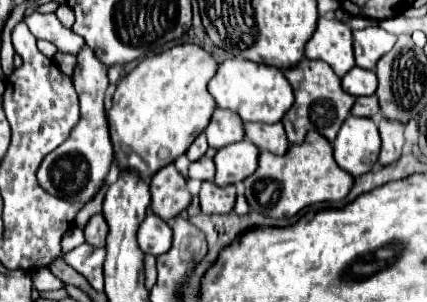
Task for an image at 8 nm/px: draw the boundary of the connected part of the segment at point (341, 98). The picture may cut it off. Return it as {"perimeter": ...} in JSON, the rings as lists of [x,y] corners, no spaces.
{"perimeter":[[[303,59],[301,65],[285,71],[285,77],[291,83],[293,93],[295,93],[293,107],[281,119],[281,123],[283,123],[285,131],[287,131],[287,139],[291,143],[301,143],[305,139],[307,131],[317,131],[317,133],[321,133],[323,137],[327,137],[333,143],[339,127],[343,125],[347,115],[351,113],[351,107],[355,105],[355,97],[343,91],[341,79],[323,61]]]}

